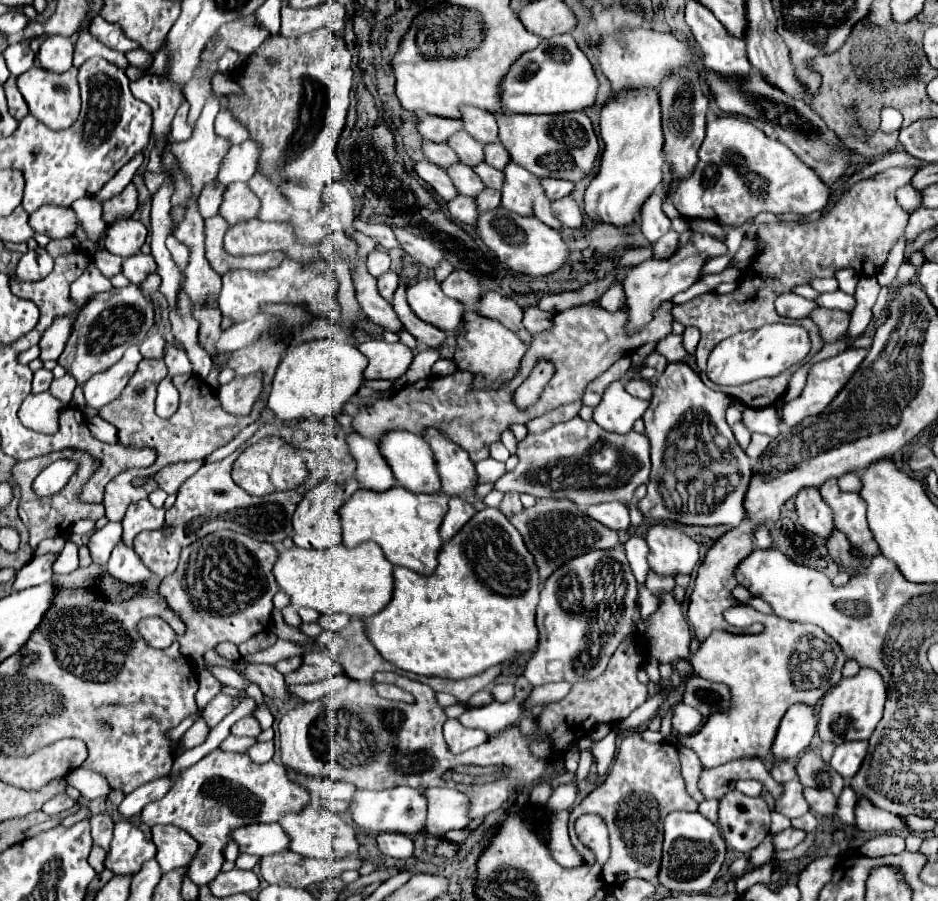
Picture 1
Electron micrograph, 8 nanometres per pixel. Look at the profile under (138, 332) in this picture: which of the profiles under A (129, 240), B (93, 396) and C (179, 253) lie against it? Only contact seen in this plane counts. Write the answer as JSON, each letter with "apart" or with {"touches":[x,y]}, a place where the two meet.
{"A":"apart","B":{"touches":[104,371]},"C":"apart"}

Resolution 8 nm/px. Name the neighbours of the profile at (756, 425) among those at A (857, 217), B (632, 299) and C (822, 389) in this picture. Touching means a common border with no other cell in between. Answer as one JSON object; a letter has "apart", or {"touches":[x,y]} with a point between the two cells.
{"A":{"touches":[758,407]},"B":"apart","C":{"touches":[779,420]}}

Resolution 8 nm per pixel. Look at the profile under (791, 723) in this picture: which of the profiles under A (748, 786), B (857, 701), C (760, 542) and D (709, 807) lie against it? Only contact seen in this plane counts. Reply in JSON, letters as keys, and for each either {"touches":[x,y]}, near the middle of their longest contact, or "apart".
{"A":"apart","B":{"touches":[816,721]},"C":"apart","D":"apart"}

